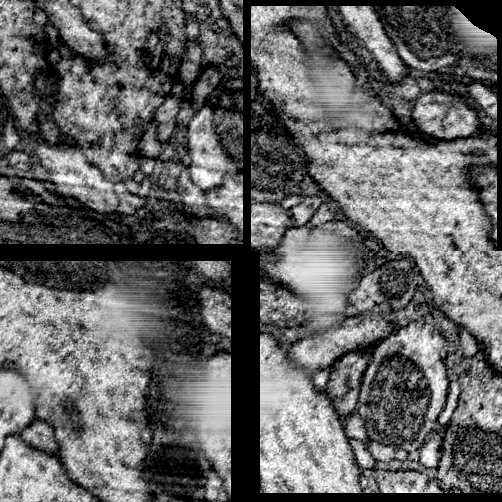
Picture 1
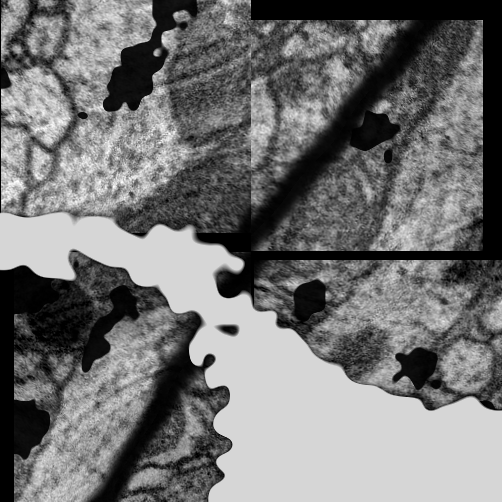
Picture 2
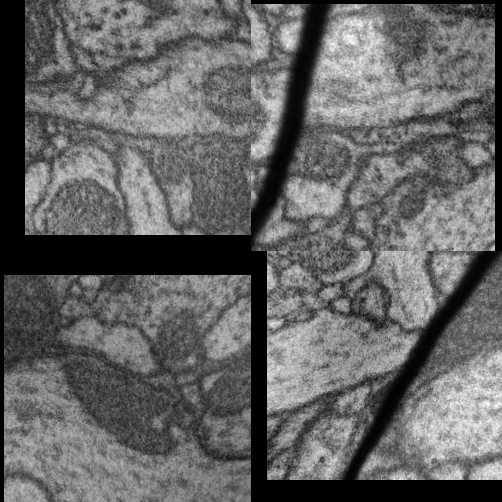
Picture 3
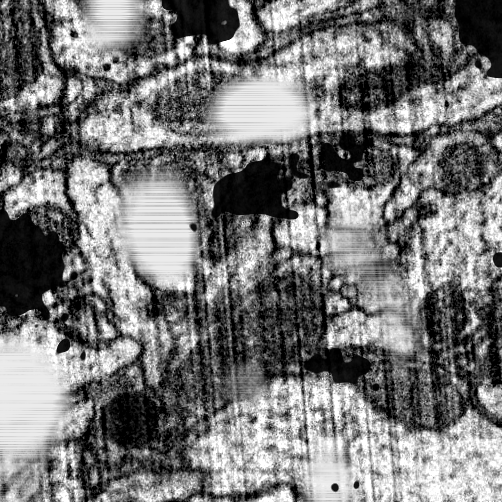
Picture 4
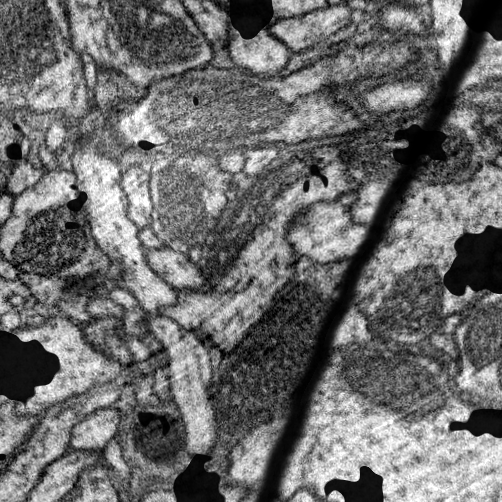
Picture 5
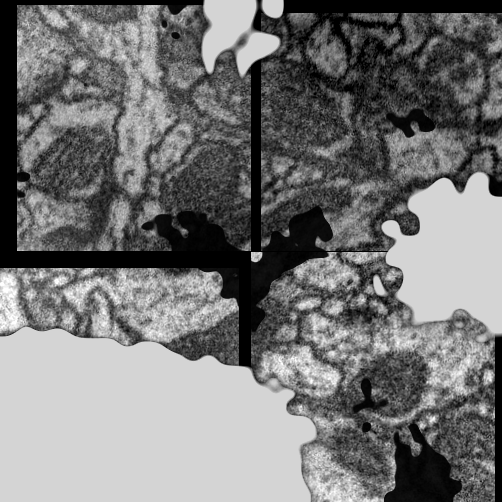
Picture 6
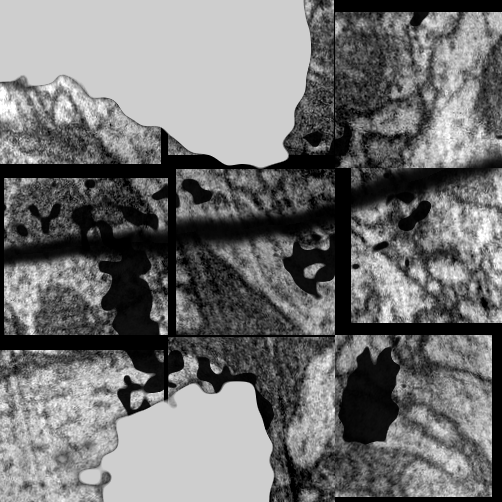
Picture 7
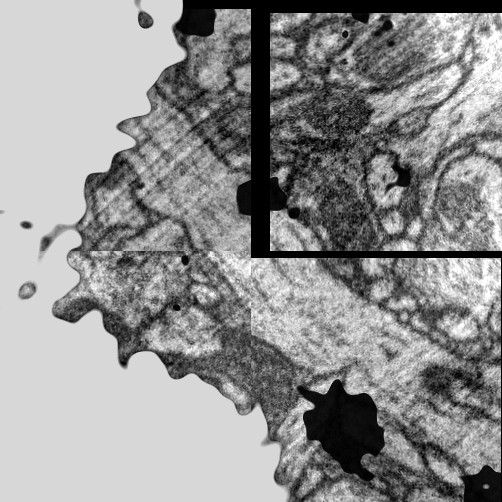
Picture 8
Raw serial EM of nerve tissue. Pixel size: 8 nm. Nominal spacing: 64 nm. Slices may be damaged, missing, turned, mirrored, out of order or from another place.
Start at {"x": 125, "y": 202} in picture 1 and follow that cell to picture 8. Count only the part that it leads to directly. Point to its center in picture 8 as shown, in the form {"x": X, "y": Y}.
{"x": 202, "y": 294}

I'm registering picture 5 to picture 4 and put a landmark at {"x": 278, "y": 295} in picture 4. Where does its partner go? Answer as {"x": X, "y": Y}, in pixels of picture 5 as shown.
{"x": 288, "y": 305}

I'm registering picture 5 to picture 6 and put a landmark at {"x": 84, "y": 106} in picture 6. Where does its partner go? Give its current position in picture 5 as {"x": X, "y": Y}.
{"x": 40, "y": 185}

